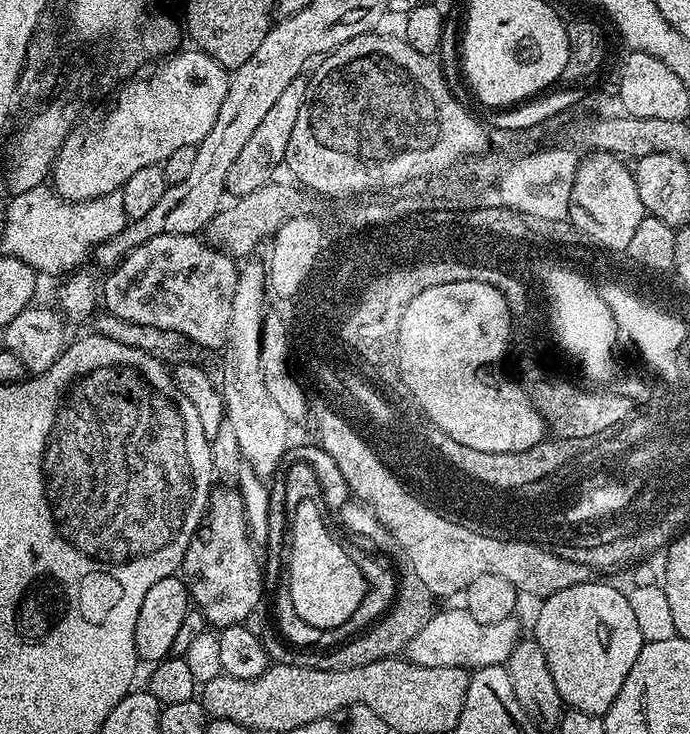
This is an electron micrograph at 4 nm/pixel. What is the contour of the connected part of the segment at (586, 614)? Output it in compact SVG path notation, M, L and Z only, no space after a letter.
M596 583L570 586L547 597L536 616L534 638L538 646L542 646L542 654L546 654L546 666L550 666L554 686L558 686L558 694L565 705L573 712L603 717L614 698L618 698L618 690L622 690L622 682L626 682L626 674L630 674L640 647L646 641L638 630L638 621L634 619L634 610L630 610L627 595L623 591L619 592L612 584Z

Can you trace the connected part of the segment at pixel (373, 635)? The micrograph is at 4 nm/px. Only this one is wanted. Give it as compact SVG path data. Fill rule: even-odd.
M405 560L401 561L400 564L401 566L398 566L396 599L393 601L392 607L367 630L331 650L308 652L309 650L304 648L292 647L291 644L282 639L275 627L268 626L263 632L262 639L269 657L277 664L293 664L294 666L306 666L318 670L361 668L363 664L369 664L375 660L399 657L407 649L409 642L414 638L414 634L418 634L418 630L422 630L422 626L426 626L426 622L430 622L430 618L434 615L432 591L422 583L422 578L418 578L414 566L410 566Z

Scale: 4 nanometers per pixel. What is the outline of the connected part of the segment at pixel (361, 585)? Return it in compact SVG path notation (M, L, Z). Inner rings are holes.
M315 499L298 500L290 512L290 551L286 556L286 582L290 586L290 598L294 598L294 610L308 623L309 629L323 630L334 628L340 630L354 610L362 603L367 583L356 565L351 551L344 549L332 537L328 524L324 521L325 509Z

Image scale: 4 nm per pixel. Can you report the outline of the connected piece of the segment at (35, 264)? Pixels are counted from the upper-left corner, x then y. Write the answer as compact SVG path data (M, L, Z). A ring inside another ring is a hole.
M47 183L34 186L34 190L22 190L11 197L12 202L4 214L4 248L10 256L17 256L22 262L31 266L37 274L44 276L67 277L77 271L84 259L89 259L90 253L97 244L105 244L113 240L119 232L129 224L126 205L122 202L120 191L102 194L93 200L78 200L62 202L60 197Z

